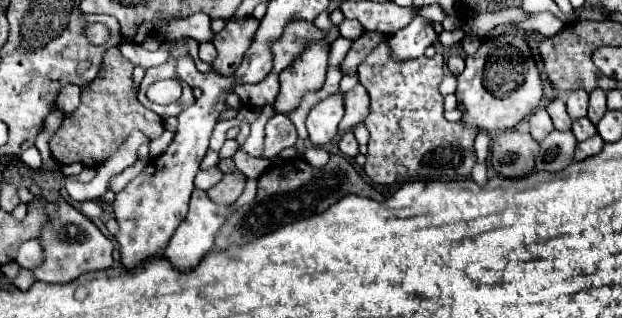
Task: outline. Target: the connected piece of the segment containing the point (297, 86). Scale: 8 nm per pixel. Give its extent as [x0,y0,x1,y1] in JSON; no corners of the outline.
[273,26,339,114]

